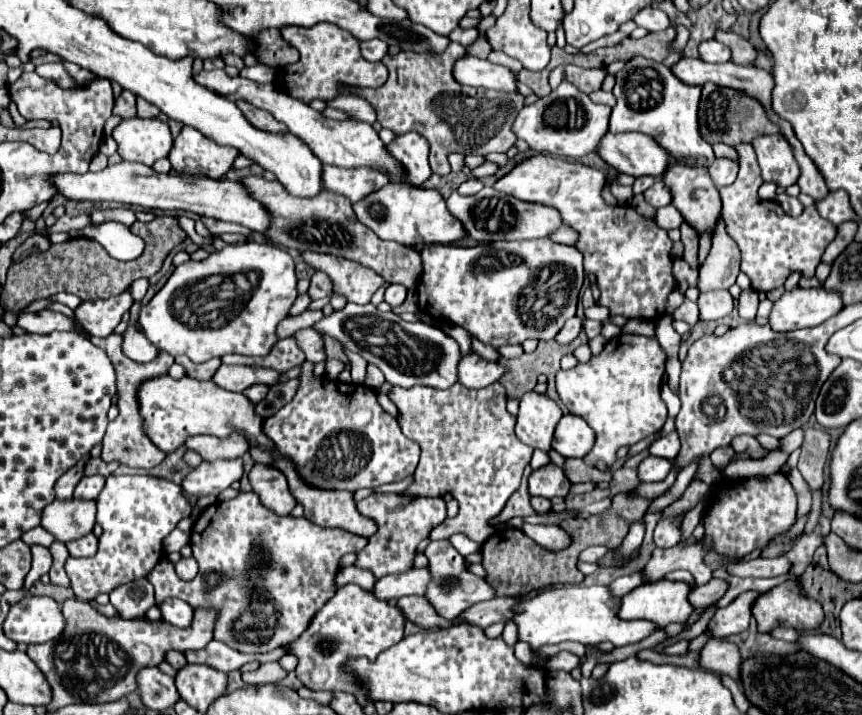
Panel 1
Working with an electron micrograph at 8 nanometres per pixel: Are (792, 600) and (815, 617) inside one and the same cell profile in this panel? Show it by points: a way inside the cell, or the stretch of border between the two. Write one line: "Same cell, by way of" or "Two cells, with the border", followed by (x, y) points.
Same cell, by way of (804, 609)

